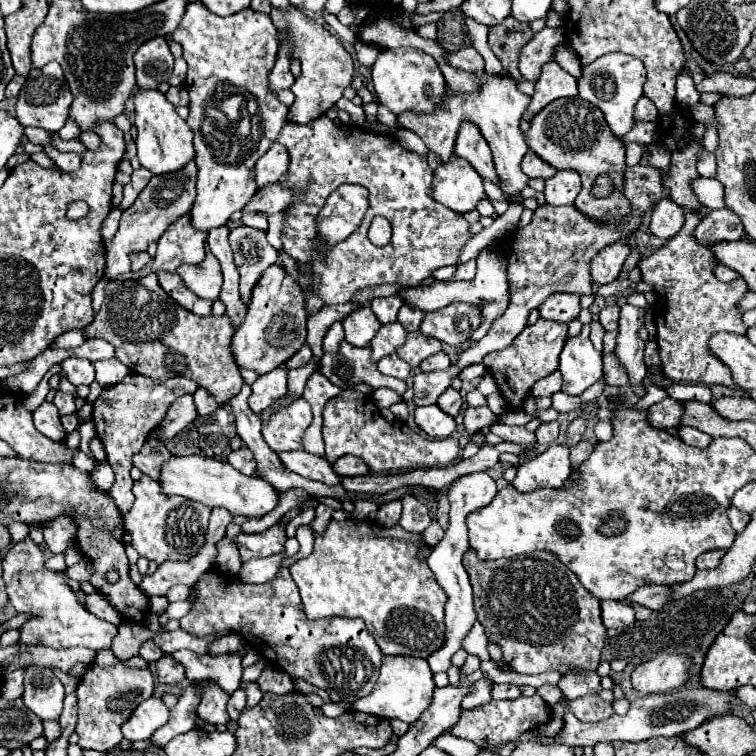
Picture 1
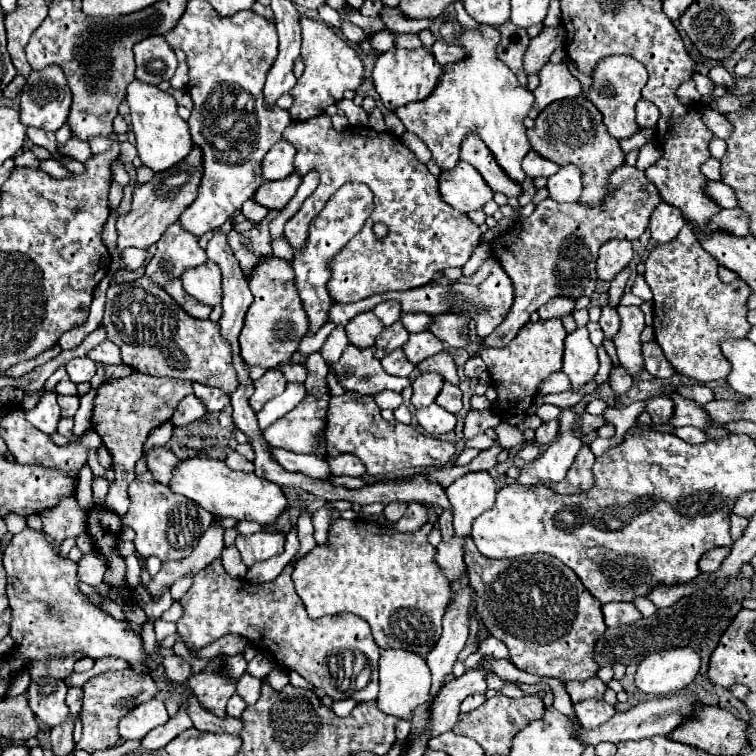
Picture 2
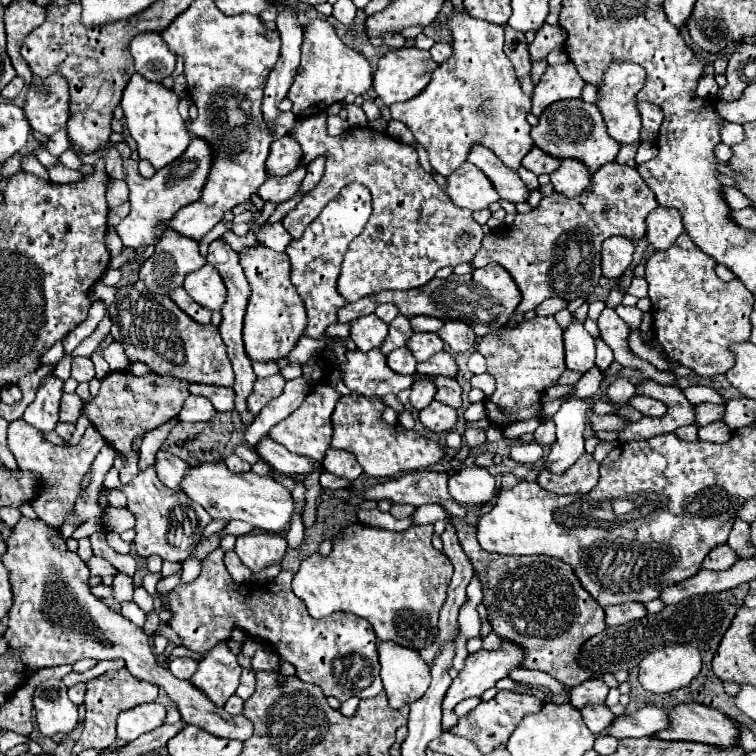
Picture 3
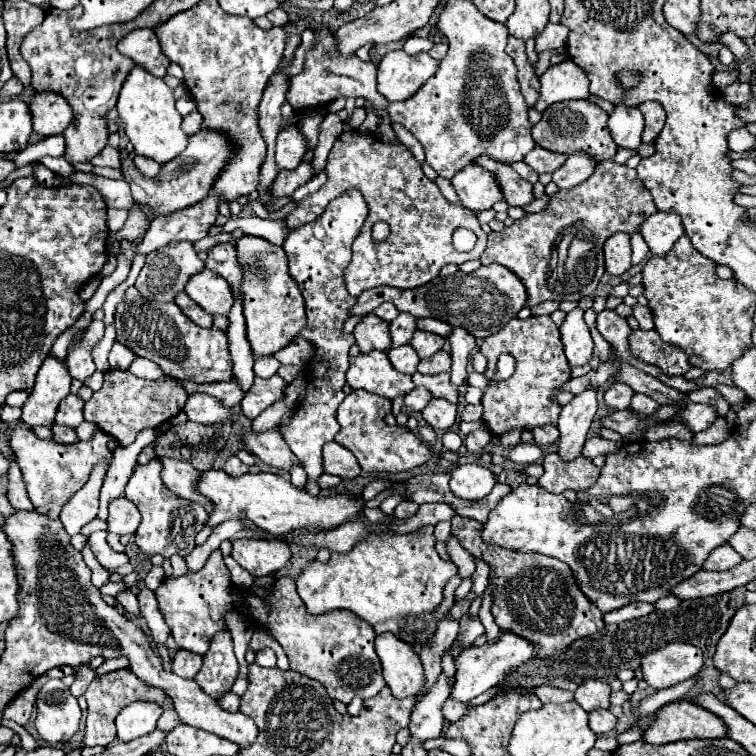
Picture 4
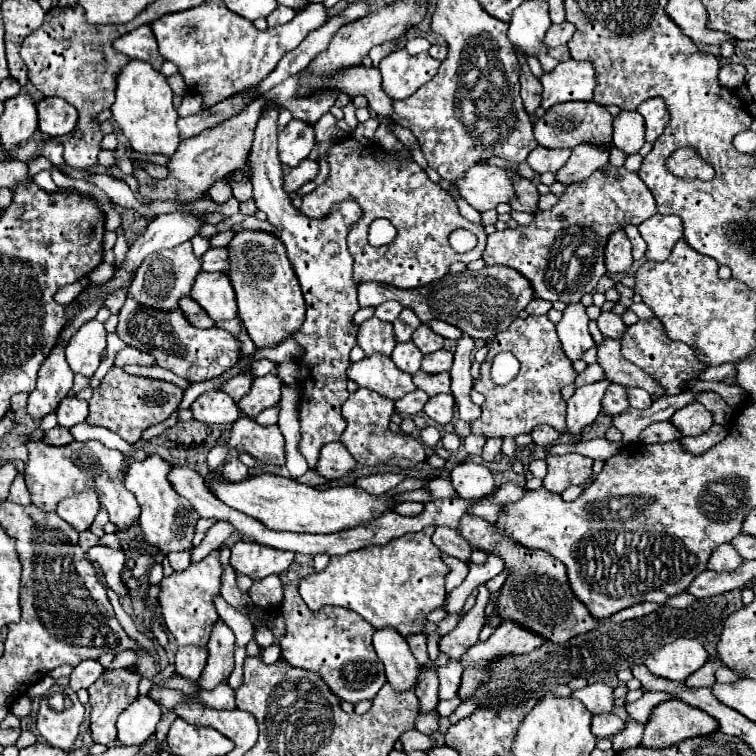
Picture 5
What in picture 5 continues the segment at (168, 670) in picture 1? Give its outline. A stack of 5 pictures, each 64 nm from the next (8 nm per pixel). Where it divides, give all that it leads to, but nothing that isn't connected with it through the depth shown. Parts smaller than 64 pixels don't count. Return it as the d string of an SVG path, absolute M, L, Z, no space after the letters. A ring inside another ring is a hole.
M182 646L176 652L176 672L180 676L188 676L192 678L200 678L204 666L206 666L206 654L208 650L202 646Z

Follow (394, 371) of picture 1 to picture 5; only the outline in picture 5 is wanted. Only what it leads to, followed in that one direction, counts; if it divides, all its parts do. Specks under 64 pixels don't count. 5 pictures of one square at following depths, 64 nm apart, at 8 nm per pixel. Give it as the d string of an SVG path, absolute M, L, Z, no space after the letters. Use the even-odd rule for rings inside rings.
M408 340L408 342L396 344L396 348L394 348L394 352L392 352L390 358L394 360L394 364L396 364L400 370L406 370L406 372L414 374L414 372L420 370L422 356L424 356L424 354L418 350L418 346L416 346L412 340Z

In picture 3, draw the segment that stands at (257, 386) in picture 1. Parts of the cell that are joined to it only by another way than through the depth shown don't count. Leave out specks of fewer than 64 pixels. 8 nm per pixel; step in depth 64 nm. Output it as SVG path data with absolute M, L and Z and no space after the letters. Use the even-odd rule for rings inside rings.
M274 374L270 378L258 378L254 382L252 394L246 400L248 402L248 410L256 416L270 400L274 400L274 398L278 398L282 394L284 384L286 384L286 380L282 378L282 374Z

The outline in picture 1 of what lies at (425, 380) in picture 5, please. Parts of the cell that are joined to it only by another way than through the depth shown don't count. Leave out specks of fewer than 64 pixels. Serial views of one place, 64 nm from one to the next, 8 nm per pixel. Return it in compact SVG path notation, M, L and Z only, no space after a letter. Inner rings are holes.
M452 386L448 388L448 390L444 390L442 394L440 394L440 398L438 398L438 402L436 402L444 412L448 412L450 416L458 416L458 412L460 412L460 408L462 408L462 396L460 396L460 392L458 390L454 390Z

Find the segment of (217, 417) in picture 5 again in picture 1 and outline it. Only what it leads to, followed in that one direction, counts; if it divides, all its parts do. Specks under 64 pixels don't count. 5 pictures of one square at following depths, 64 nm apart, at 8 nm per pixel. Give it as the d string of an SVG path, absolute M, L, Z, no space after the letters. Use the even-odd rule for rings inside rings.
M184 394L176 402L172 402L164 422L160 424L160 432L166 440L170 440L170 438L174 438L174 434L184 430L196 418L198 418L198 410L196 410L194 398L192 398L192 394Z

